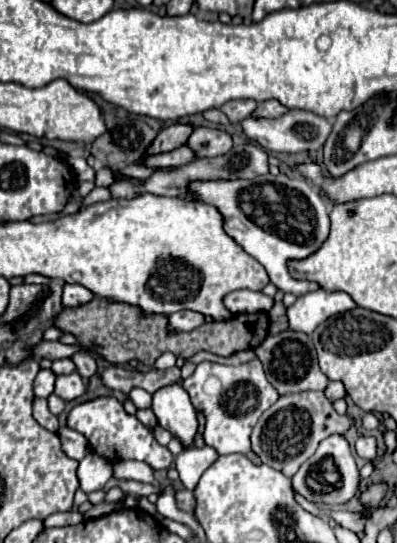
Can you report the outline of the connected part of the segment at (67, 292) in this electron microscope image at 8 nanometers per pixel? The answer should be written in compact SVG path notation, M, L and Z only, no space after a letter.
M64 285L64 295L62 295L62 303L64 307L80 307L86 305L94 299L94 295L82 287L82 285Z

